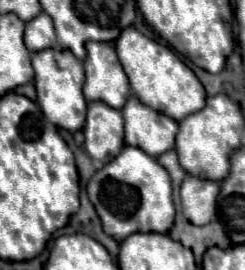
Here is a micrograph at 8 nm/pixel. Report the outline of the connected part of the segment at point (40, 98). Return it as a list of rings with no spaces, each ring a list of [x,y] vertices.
[[[47,48],[43,52],[33,52],[33,68],[35,68],[35,88],[37,88],[37,104],[43,112],[43,116],[69,132],[77,132],[83,128],[85,112],[87,112],[87,100],[81,92],[83,88],[83,62],[71,54],[71,50],[59,50],[59,48]]]

